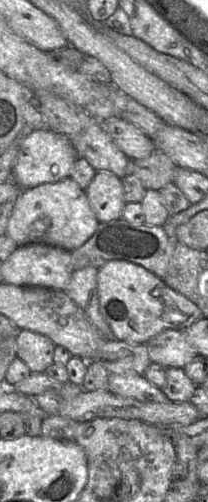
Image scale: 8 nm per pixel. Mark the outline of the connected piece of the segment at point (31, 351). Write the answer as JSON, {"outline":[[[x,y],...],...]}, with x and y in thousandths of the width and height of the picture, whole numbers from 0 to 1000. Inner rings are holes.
{"outline":[[[101,655],[82,663],[77,703],[154,743],[212,743],[260,723],[264,685],[221,667]]]}

